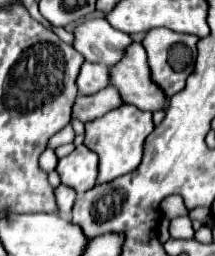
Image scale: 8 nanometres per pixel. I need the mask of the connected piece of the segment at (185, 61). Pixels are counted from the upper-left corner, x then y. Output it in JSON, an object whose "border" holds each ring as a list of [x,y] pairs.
{"border":[[[150,29],[142,39],[142,47],[148,55],[150,79],[162,89],[166,99],[182,91],[188,75],[194,71],[196,53],[186,41],[198,41],[198,37],[168,29]]]}

